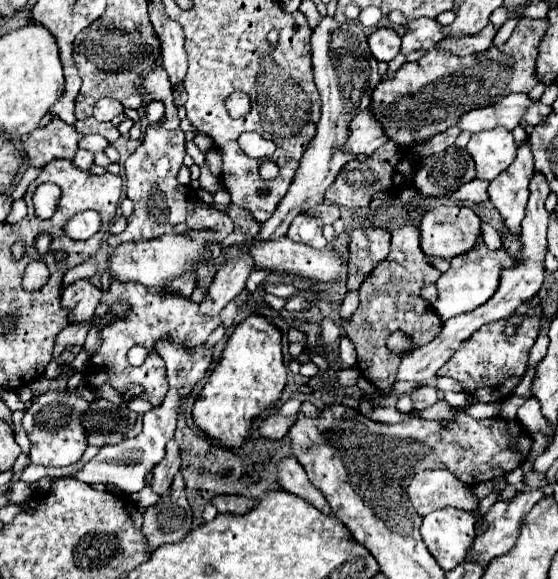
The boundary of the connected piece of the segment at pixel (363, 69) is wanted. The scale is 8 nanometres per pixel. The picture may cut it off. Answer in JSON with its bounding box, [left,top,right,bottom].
[259,16,383,240]

